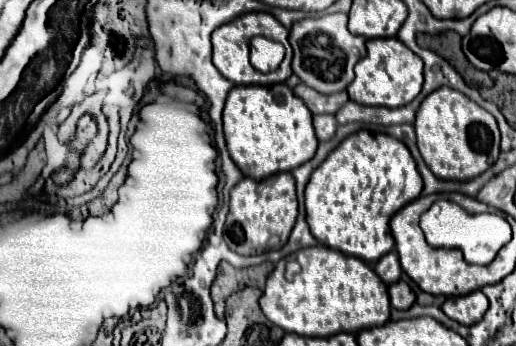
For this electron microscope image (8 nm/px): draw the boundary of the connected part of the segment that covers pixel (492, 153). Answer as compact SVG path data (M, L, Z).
M440 87L422 101L416 113L414 129L418 137L418 149L426 165L440 179L472 179L484 173L484 169L488 169L500 153L500 131L496 119L452 87Z

